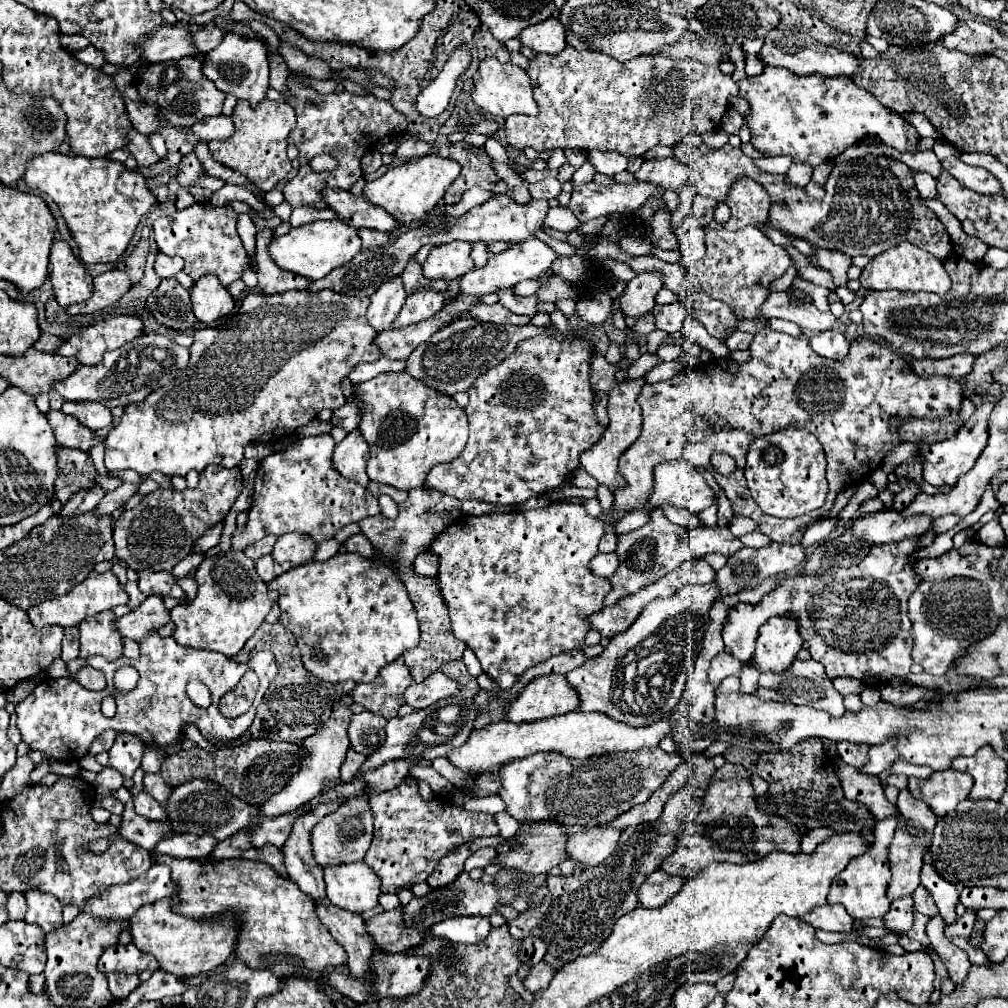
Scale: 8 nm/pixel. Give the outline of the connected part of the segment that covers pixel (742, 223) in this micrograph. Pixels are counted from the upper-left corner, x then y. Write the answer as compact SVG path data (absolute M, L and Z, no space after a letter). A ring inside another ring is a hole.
M743 176L733 182L727 194L727 204L731 208L731 218L725 224L725 230L741 230L749 224L759 226L769 222L771 198L757 180Z

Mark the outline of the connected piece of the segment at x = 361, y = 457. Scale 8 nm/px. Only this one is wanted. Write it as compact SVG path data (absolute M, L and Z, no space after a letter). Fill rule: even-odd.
M357 430L349 432L335 446L333 458L335 458L337 470L339 470L339 466L341 466L341 472L345 470L345 478L355 480L355 482L359 482L363 487L368 485L370 480L366 473L366 465L369 458L369 446L365 446L365 438L361 438L361 434L357 434ZM355 462L357 462L357 470L355 470Z

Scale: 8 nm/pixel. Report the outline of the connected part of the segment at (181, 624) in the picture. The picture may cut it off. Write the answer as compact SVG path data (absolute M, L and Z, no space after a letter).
M241 550L207 556L195 570L193 578L197 582L195 600L191 604L177 604L171 610L171 622L175 624L173 638L183 646L235 656L265 622L265 616L277 602L277 594L267 590L265 582L255 572L253 560Z

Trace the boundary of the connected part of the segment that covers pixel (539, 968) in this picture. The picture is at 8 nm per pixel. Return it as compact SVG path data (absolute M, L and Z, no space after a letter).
M539 962L539 964L535 964L535 966L533 966L531 974L523 980L523 984L525 984L525 988L527 988L527 990L537 992L537 990L541 990L541 988L547 988L547 986L549 986L549 982L551 982L551 978L553 978L553 974L555 974L555 970L553 970L551 966L545 966L543 962Z

